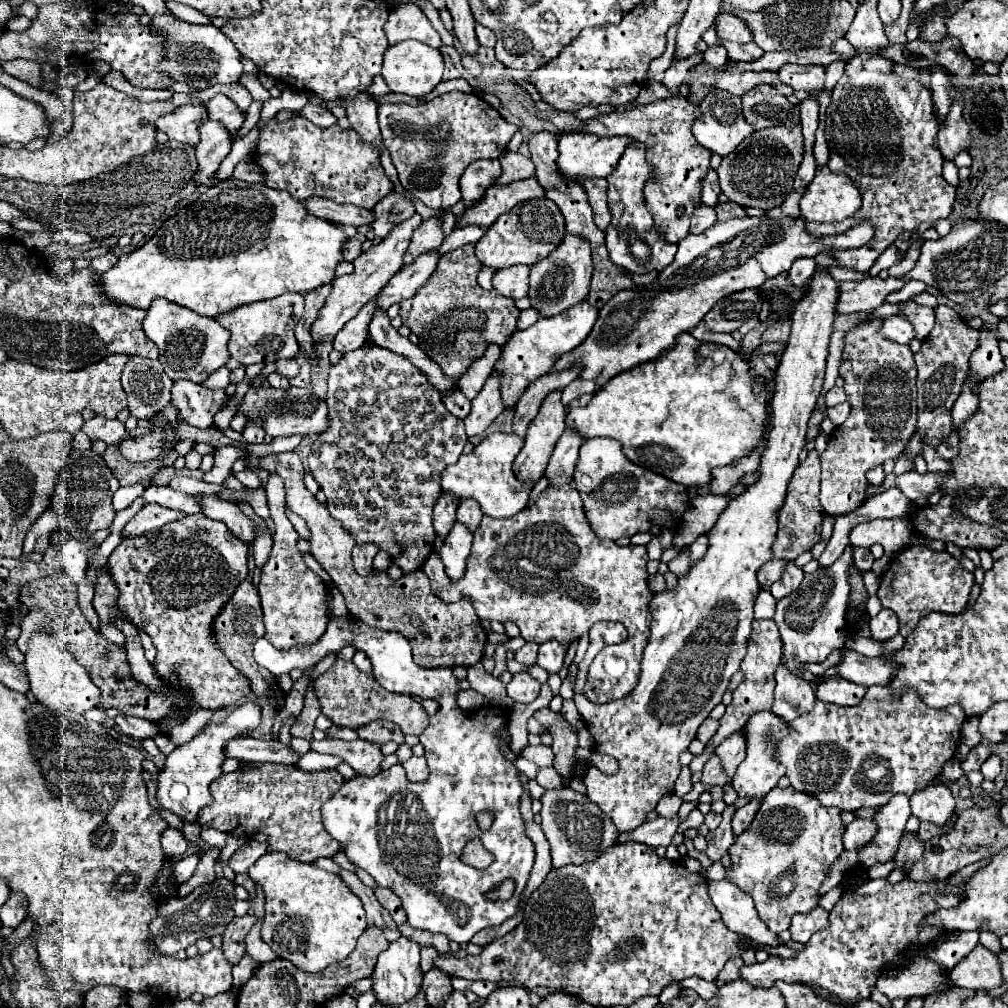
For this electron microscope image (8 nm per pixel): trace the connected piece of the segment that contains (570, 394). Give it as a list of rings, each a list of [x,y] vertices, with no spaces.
[[[576,378],[572,384],[568,384],[564,388],[564,394],[562,394],[562,404],[568,406],[572,400],[580,398],[582,394],[594,394],[602,390],[602,386],[596,386],[596,382],[588,382],[588,380],[582,380],[582,378]]]

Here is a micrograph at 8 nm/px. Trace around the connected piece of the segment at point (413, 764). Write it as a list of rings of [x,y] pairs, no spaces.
[[[412,756],[410,760],[402,762],[404,770],[406,770],[406,778],[410,782],[424,782],[428,778],[428,766],[426,766],[426,760],[424,758],[418,758],[418,756]]]

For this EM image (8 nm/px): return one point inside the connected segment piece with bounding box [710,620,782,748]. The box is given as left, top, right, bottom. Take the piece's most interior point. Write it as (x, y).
(756, 692)

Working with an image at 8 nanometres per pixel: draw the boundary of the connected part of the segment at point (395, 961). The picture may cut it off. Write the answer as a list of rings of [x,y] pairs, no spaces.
[[[404,936],[390,942],[388,950],[378,958],[372,980],[372,990],[380,1002],[402,1004],[414,998],[422,986],[420,944]]]

